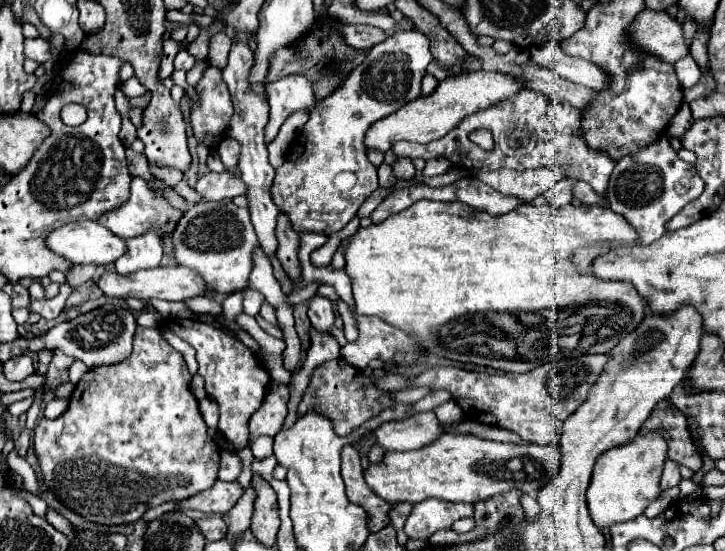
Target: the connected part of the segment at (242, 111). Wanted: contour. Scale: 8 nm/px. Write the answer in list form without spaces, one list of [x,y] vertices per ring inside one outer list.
[[[236,33],[236,43],[230,49],[228,65],[222,71],[224,81],[226,81],[228,89],[230,89],[232,105],[234,105],[234,115],[230,119],[226,135],[232,137],[232,139],[238,139],[240,145],[242,145],[238,171],[240,171],[242,181],[248,185],[246,197],[248,197],[248,203],[250,203],[252,225],[254,225],[256,235],[260,239],[262,251],[266,253],[266,257],[270,257],[270,255],[276,253],[276,235],[274,235],[274,229],[276,229],[276,217],[278,217],[280,211],[276,209],[276,205],[274,205],[274,201],[272,201],[272,197],[268,193],[268,189],[270,189],[270,185],[274,181],[274,169],[268,163],[268,149],[264,145],[264,127],[268,123],[270,105],[268,105],[268,99],[262,93],[252,93],[252,89],[248,89],[248,69],[252,69],[252,51],[246,45],[246,41],[250,37],[252,35],[248,35],[248,33]]]

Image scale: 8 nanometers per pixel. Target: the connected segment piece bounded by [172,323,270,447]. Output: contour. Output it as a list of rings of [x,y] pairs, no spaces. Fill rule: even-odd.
[[[200,323],[200,325],[176,325],[176,329],[172,331],[196,349],[196,359],[200,365],[198,375],[202,375],[206,381],[208,397],[212,397],[220,405],[218,431],[236,447],[248,445],[250,441],[248,421],[260,409],[266,397],[270,375],[264,371],[256,355],[244,343],[240,343],[232,335],[226,335],[226,331],[222,329]]]

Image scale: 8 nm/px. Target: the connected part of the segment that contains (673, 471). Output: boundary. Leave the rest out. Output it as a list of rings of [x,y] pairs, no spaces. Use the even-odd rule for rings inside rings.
[[[668,459],[664,463],[664,473],[662,473],[662,489],[668,489],[668,487],[676,487],[680,483],[680,467],[676,465],[676,461]]]

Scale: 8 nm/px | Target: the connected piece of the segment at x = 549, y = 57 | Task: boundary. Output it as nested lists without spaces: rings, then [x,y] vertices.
[[[546,43],[542,49],[534,49],[532,59],[536,65],[554,71],[558,77],[586,85],[594,91],[600,91],[608,85],[608,75],[596,63],[566,55],[558,43]]]

